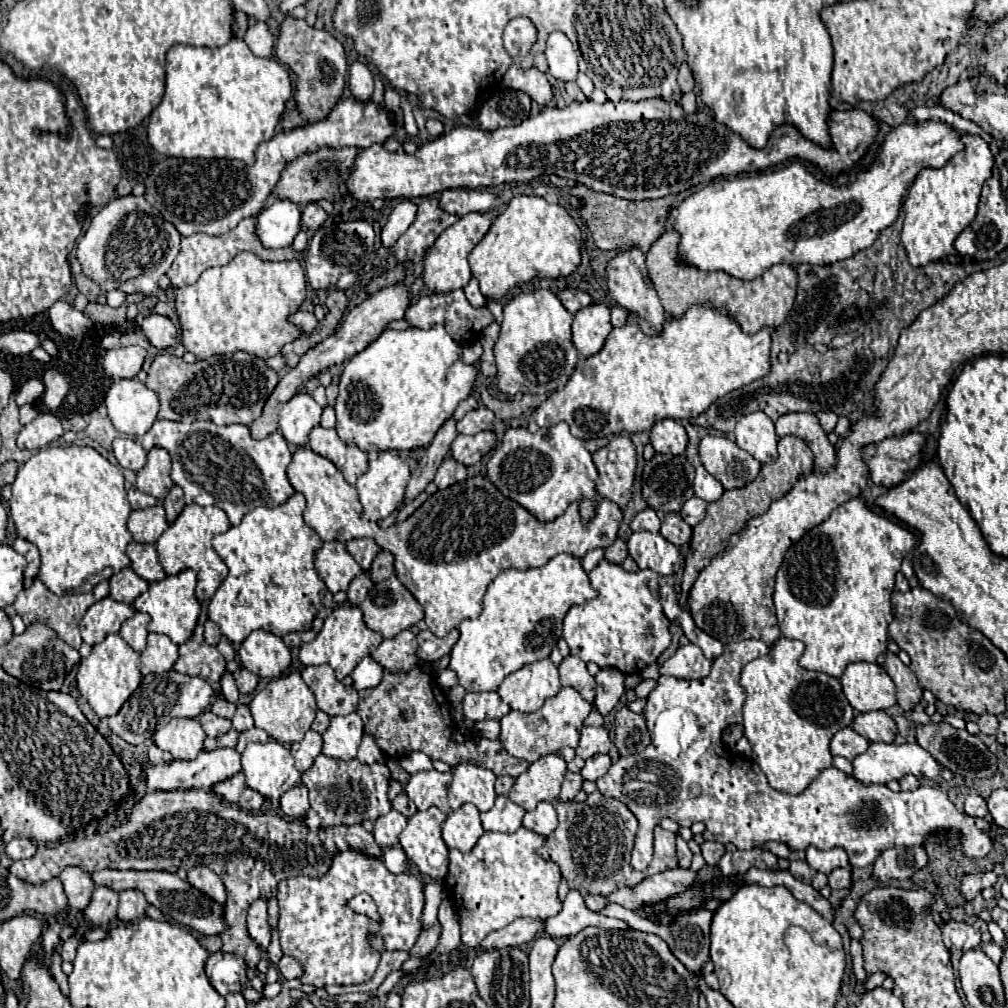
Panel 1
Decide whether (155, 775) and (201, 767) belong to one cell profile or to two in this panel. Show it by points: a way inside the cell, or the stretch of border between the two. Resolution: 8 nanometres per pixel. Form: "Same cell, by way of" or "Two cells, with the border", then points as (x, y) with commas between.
Same cell, by way of (178, 771)

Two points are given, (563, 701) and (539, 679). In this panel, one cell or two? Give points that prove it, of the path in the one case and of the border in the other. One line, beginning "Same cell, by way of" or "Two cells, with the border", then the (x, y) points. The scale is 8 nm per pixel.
Two cells, with the border (511, 710), (518, 710), (518, 712), (523, 713), (535, 712), (544, 705), (548, 698), (556, 696), (562, 687)

